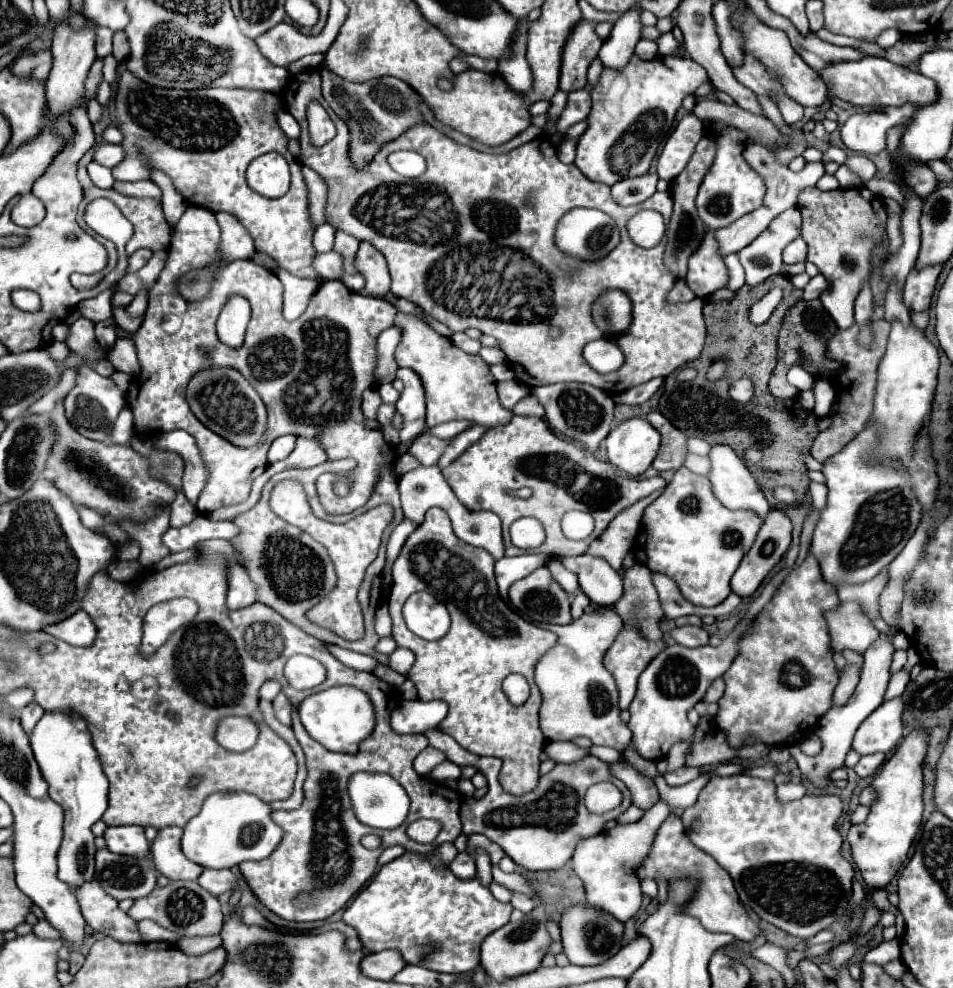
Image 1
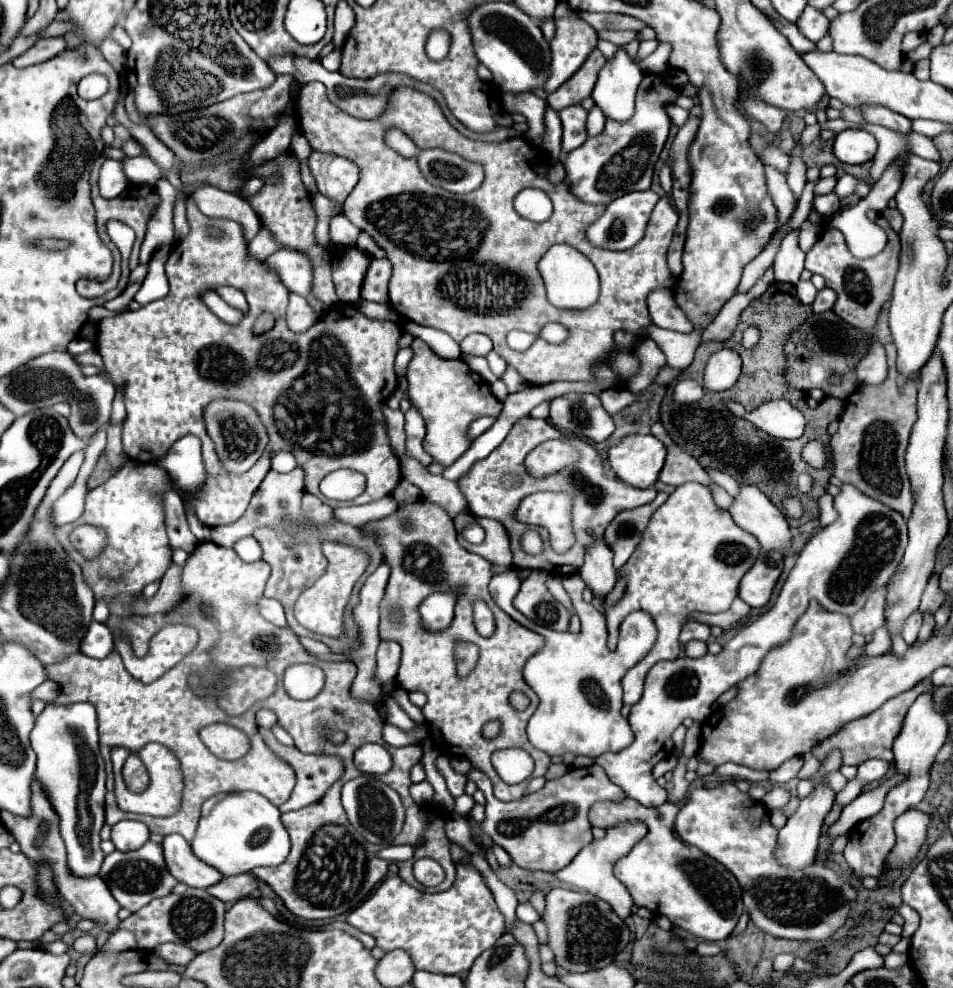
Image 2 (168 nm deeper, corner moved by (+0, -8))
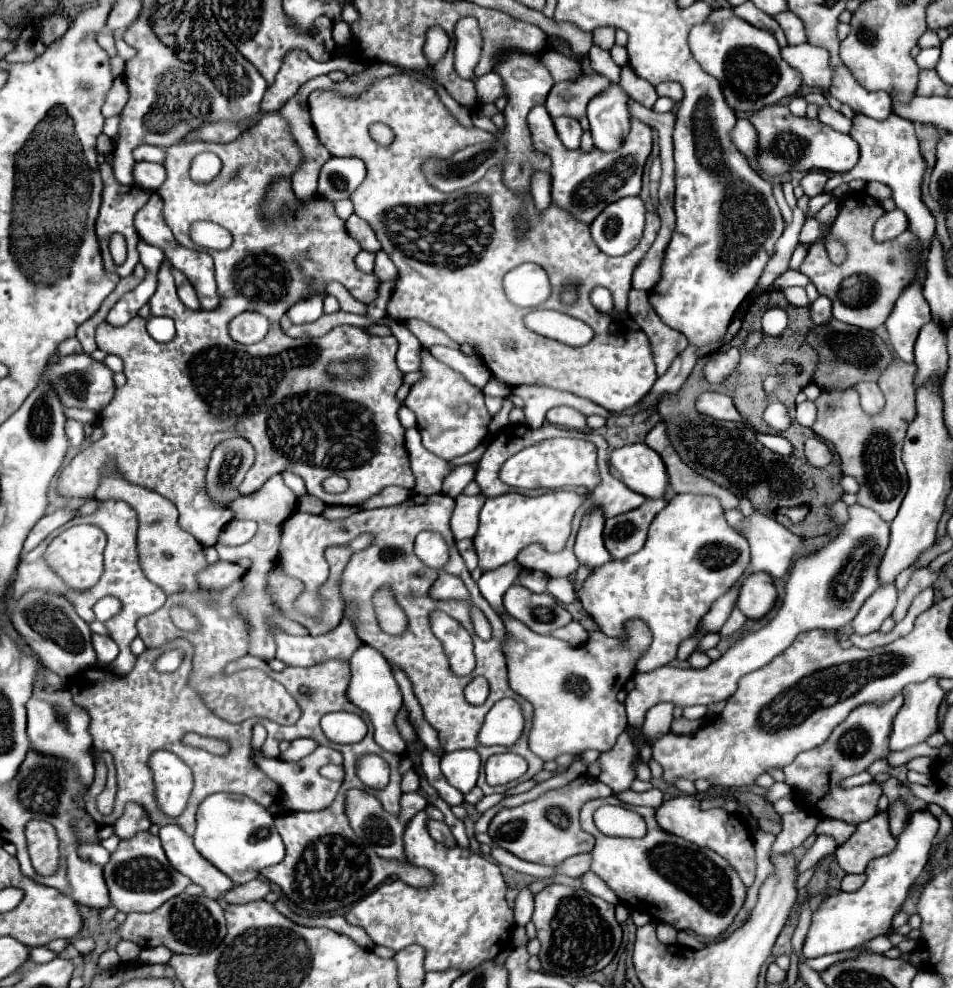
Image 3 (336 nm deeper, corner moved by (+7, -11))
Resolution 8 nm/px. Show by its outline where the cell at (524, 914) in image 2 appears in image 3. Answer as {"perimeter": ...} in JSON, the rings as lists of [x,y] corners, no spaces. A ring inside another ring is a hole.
{"perimeter":[[[524,887],[518,897],[516,897],[516,905],[514,905],[514,919],[518,925],[526,925],[532,917],[534,911],[534,895],[528,887]]]}

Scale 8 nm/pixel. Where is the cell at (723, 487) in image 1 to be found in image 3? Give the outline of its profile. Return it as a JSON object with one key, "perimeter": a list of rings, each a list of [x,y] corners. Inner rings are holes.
{"perimeter":[[[754,513],[750,519],[744,519],[740,523],[740,531],[742,535],[748,539],[750,543],[750,551],[752,551],[752,563],[750,563],[750,569],[754,573],[762,571],[762,573],[768,573],[772,575],[772,579],[782,579],[788,571],[790,571],[790,563],[792,559],[802,551],[804,547],[804,539],[790,533],[784,525],[780,525],[778,521],[770,519],[768,515],[764,513]]]}

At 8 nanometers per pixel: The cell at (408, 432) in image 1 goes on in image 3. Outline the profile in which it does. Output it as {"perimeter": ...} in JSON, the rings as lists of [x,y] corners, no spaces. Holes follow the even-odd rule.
{"perimeter":[[[416,427],[406,429],[406,449],[410,453],[412,471],[416,475],[414,491],[420,495],[440,493],[444,477],[452,471],[448,461],[436,457],[428,449],[424,449],[424,445],[420,441],[420,433]]]}

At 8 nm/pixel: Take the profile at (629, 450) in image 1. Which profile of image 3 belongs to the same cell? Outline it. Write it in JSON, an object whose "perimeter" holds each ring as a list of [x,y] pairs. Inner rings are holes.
{"perimeter":[[[646,443],[624,445],[612,451],[612,467],[618,469],[622,481],[636,493],[648,499],[664,497],[670,481],[662,457],[652,451]]]}

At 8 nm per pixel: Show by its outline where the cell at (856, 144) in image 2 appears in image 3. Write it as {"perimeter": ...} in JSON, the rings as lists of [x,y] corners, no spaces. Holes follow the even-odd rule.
{"perimeter":[[[782,103],[764,107],[748,117],[758,133],[758,167],[768,177],[782,177],[792,171],[834,171],[846,173],[858,161],[858,145],[846,133],[840,133],[818,119],[796,117]]]}

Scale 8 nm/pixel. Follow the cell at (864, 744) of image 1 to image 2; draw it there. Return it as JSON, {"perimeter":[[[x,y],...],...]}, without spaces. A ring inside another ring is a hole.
{"perimeter":[[[923,678],[917,686],[913,686],[911,690],[891,698],[889,702],[885,702],[881,708],[877,708],[873,714],[867,714],[863,718],[857,718],[853,722],[849,722],[841,732],[833,734],[831,738],[819,742],[815,748],[813,748],[813,754],[823,760],[825,758],[825,752],[831,750],[831,748],[841,748],[843,752],[843,764],[853,764],[853,766],[859,766],[861,762],[869,760],[869,758],[885,758],[886,761],[894,761],[894,754],[891,752],[891,746],[893,746],[893,740],[897,738],[897,734],[901,732],[901,726],[903,726],[903,720],[905,720],[905,712],[909,710],[909,706],[921,696],[925,694],[929,688],[931,688],[931,678]]]}

